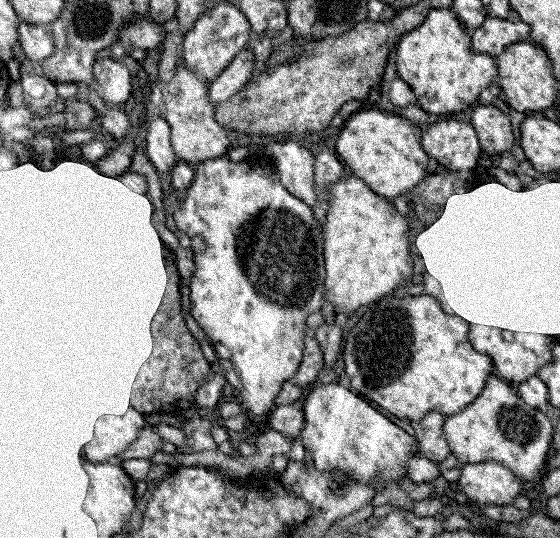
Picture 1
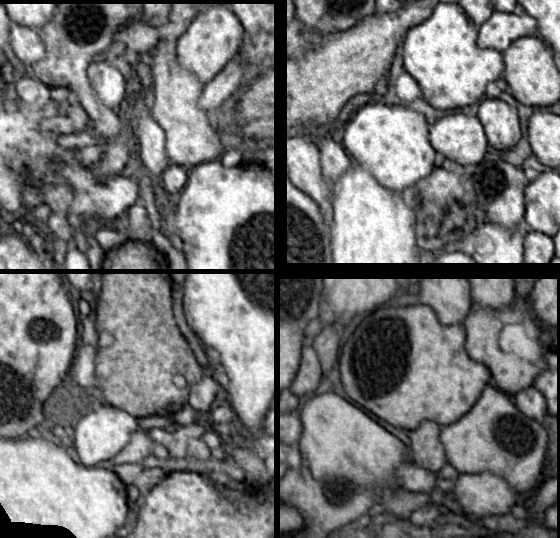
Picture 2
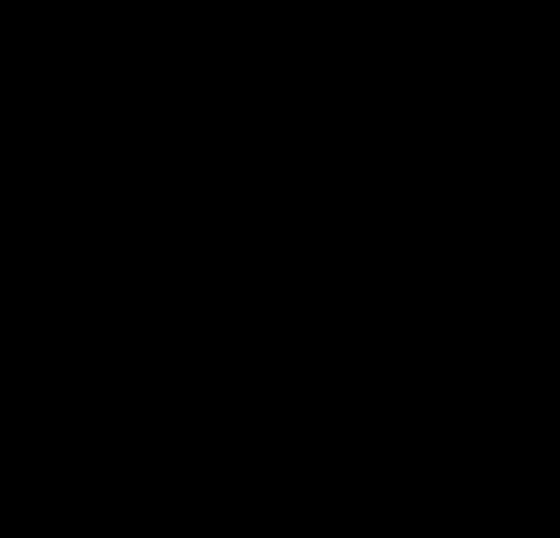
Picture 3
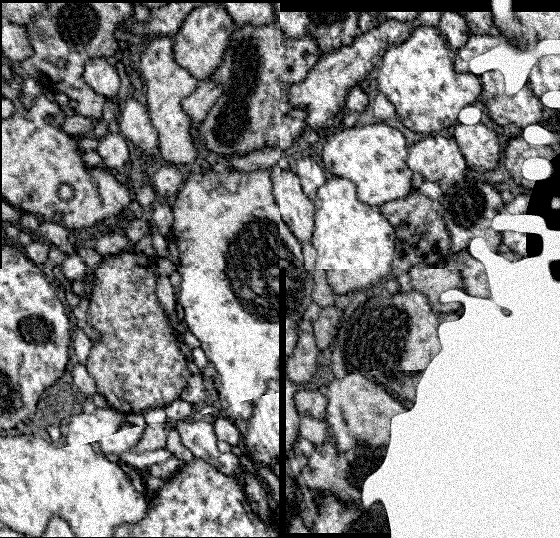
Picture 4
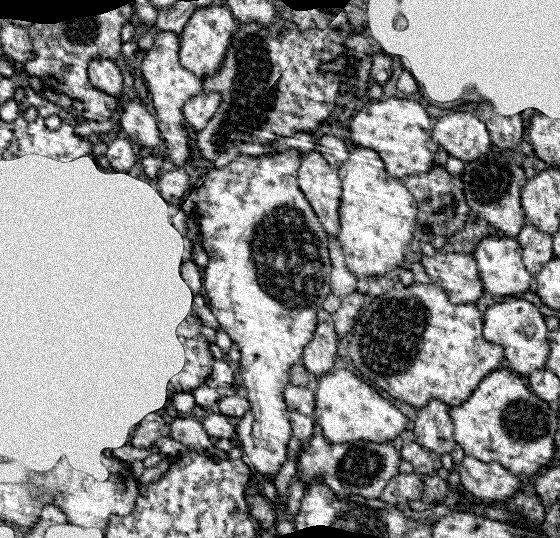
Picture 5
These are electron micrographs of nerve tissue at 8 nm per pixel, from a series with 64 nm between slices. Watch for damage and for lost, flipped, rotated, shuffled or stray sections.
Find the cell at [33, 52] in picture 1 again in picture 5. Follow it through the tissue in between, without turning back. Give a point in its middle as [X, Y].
[16, 45]

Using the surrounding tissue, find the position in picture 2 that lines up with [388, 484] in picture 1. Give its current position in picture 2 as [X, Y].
[385, 493]

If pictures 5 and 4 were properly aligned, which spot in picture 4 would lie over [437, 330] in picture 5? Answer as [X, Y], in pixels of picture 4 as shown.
[419, 339]

